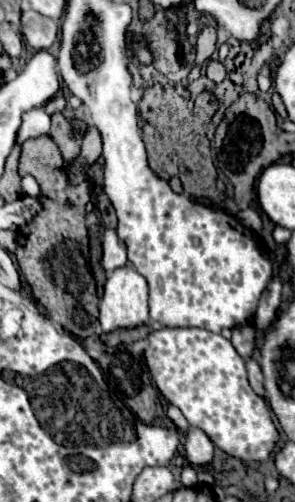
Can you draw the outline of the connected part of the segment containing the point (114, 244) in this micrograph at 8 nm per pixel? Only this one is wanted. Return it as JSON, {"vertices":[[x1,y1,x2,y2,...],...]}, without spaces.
{"vertices":[[104,228,102,232,102,268,106,270,106,274,110,274,116,268,124,266,126,262,128,258,126,258,124,242,116,236,116,230]]}

